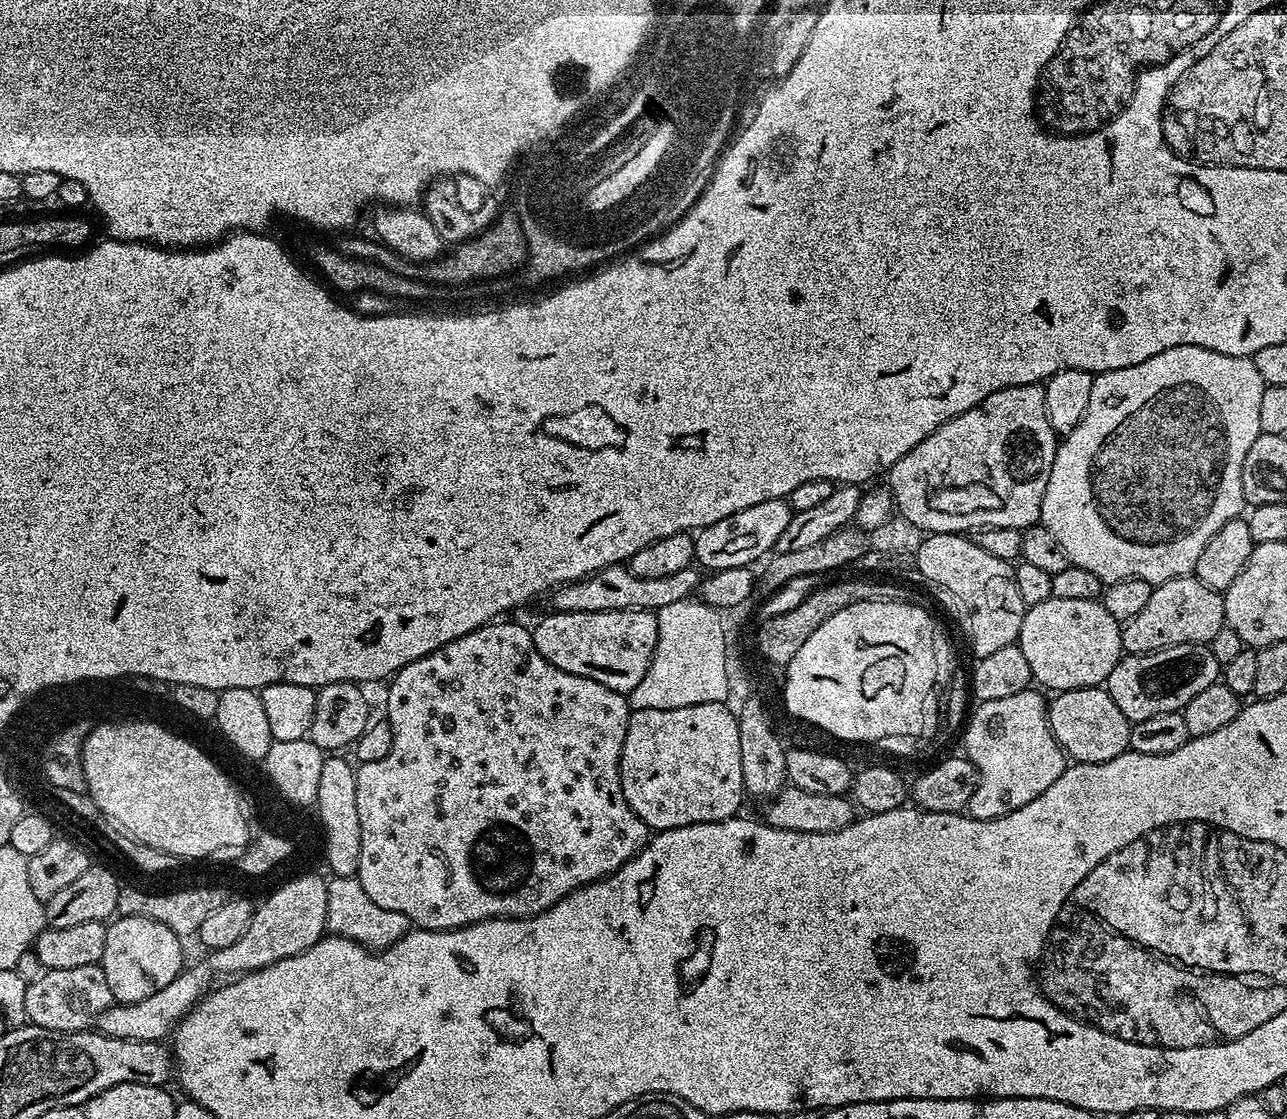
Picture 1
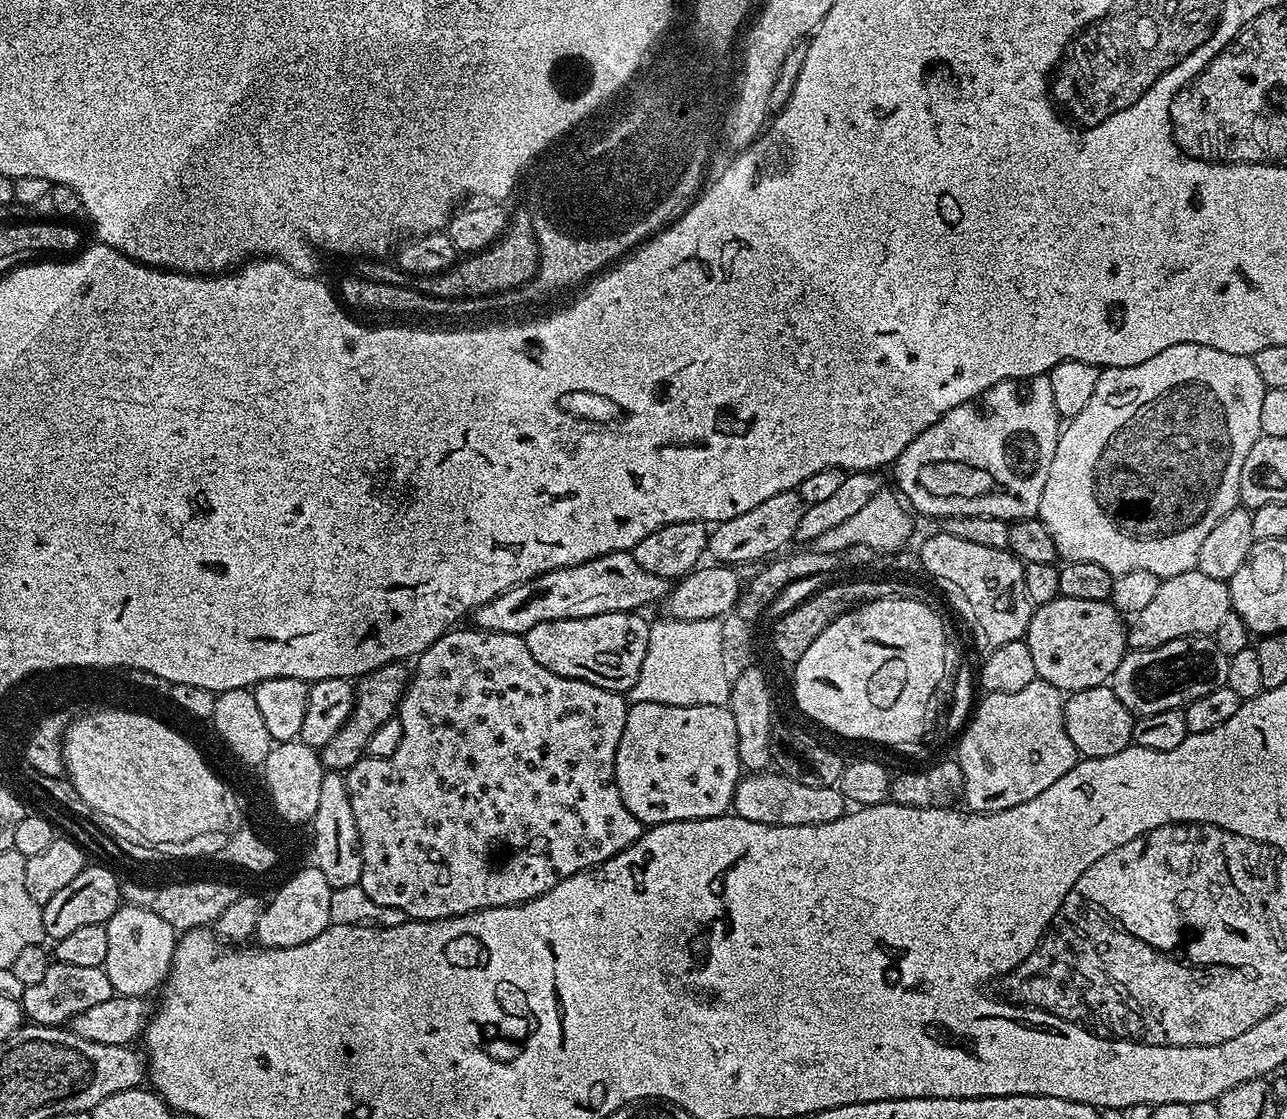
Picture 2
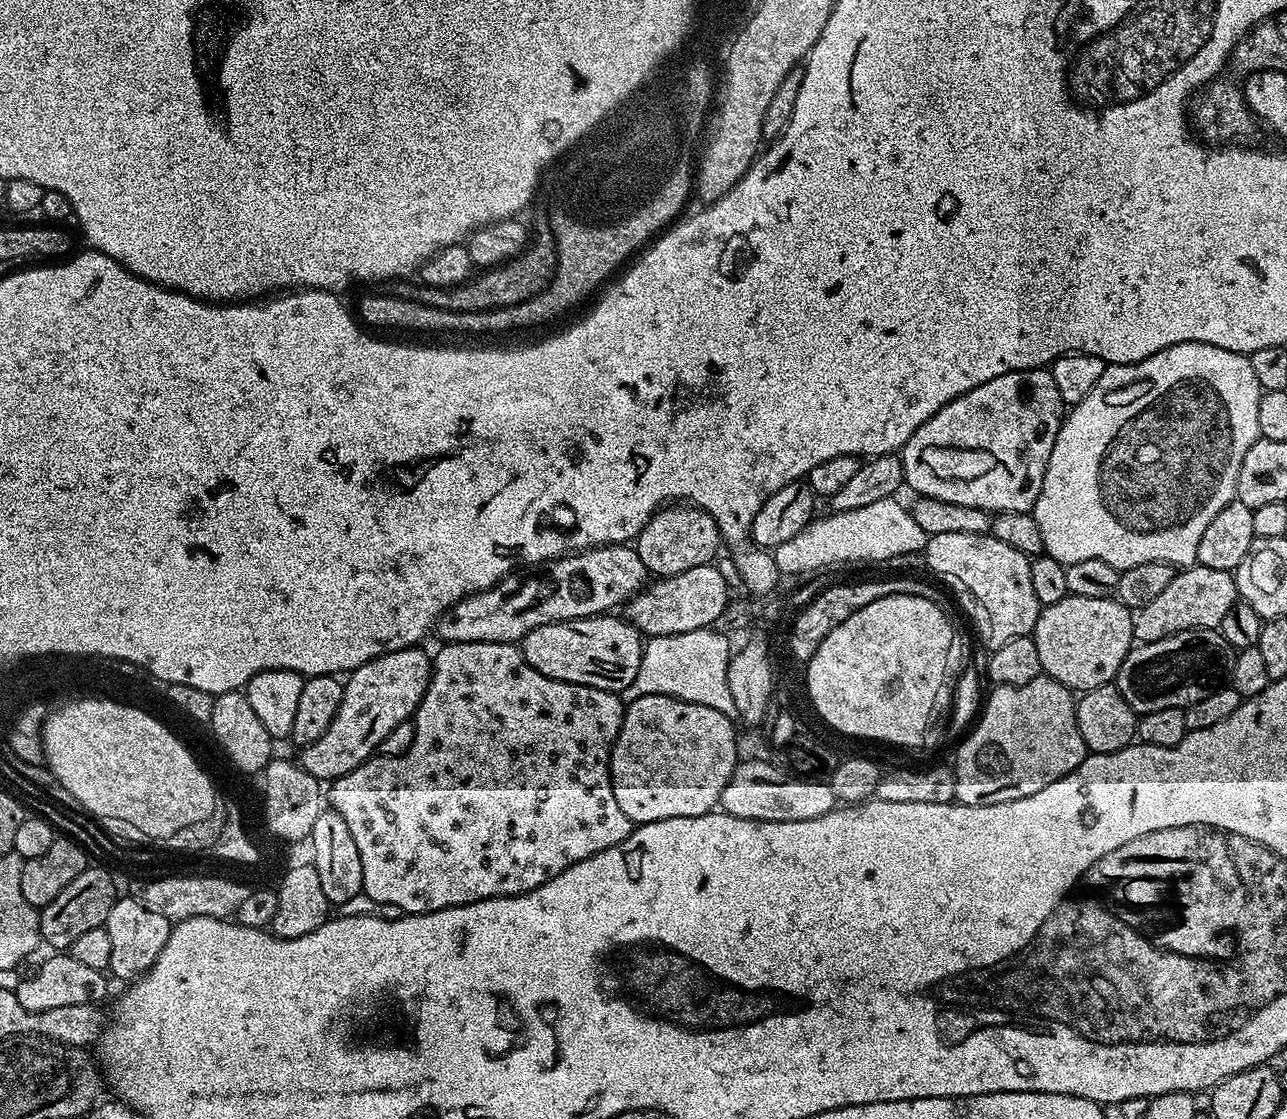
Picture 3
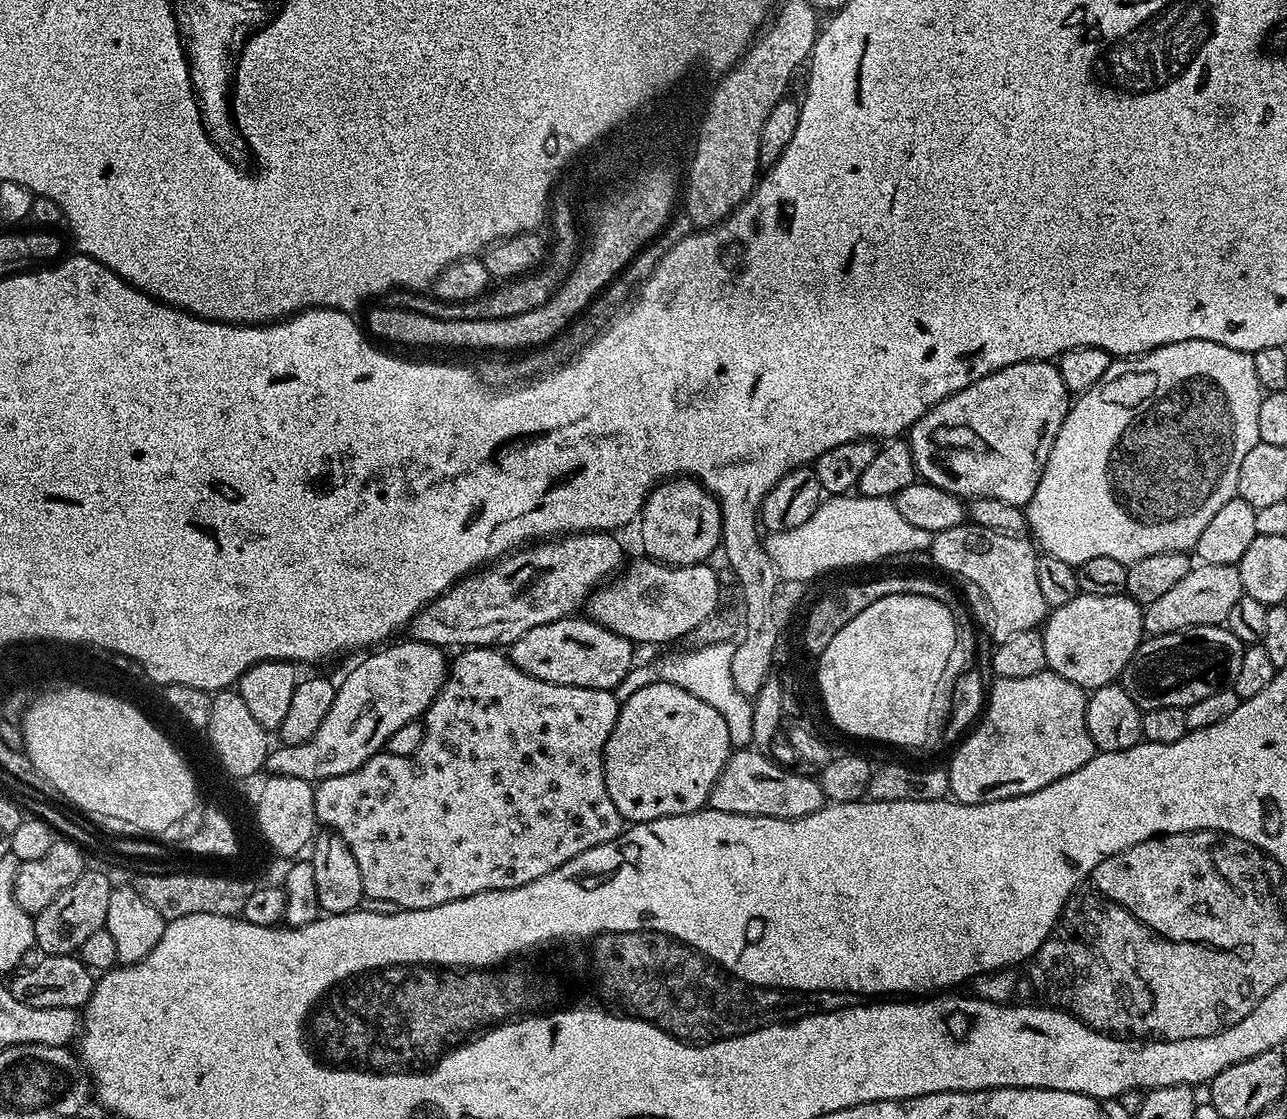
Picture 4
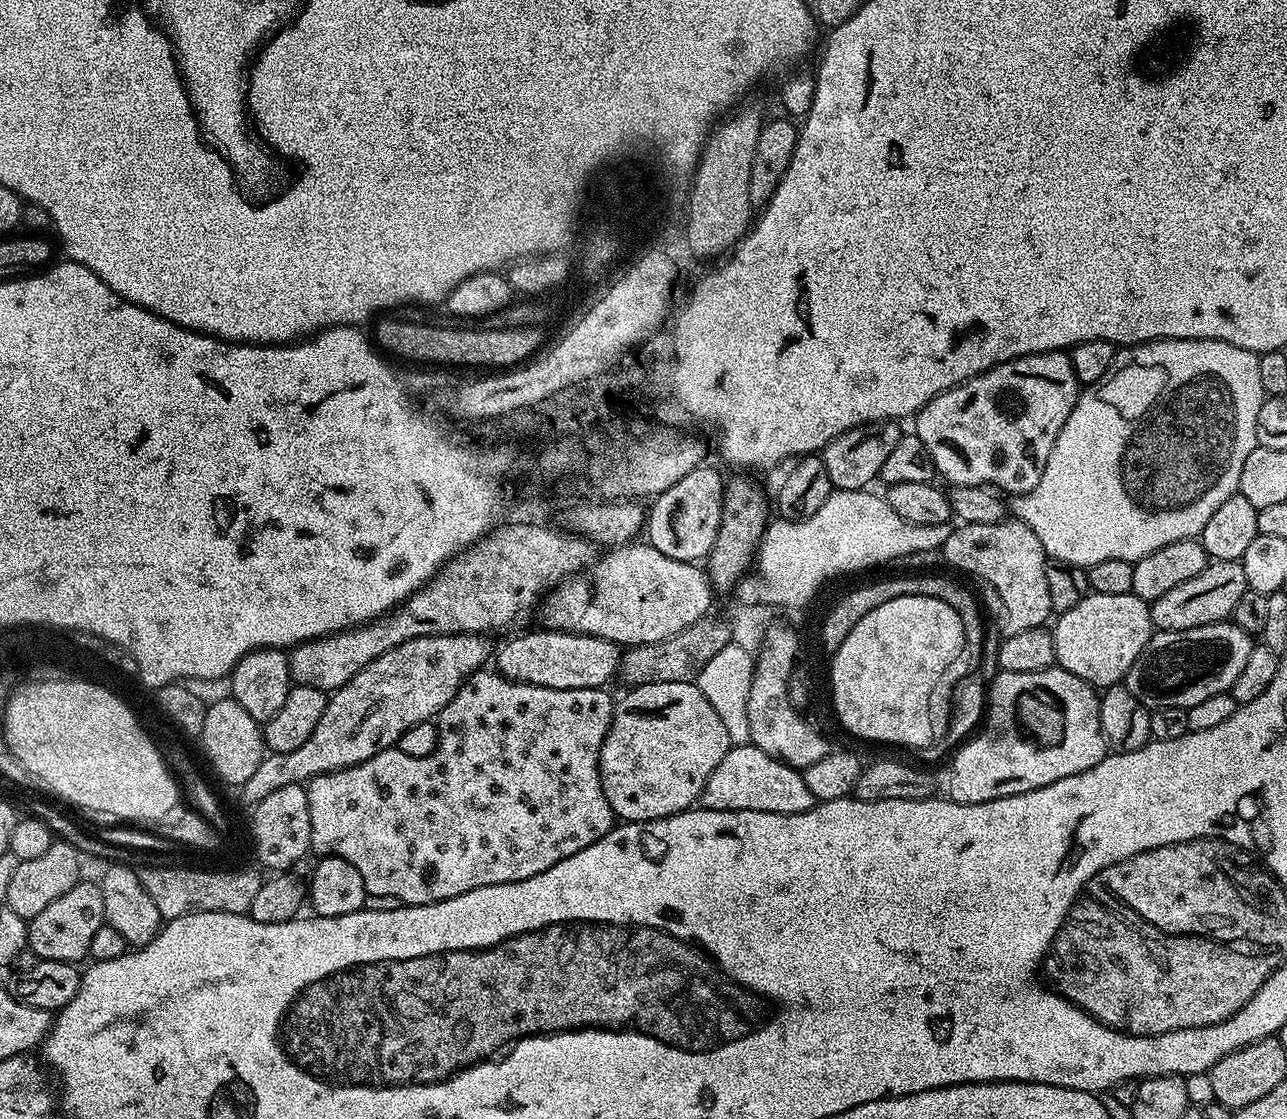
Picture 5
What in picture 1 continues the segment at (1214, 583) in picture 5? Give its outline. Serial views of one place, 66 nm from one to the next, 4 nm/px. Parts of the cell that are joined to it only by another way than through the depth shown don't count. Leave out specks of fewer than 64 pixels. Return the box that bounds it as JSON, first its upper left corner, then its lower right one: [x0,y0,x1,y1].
[1120,576,1225,656]

